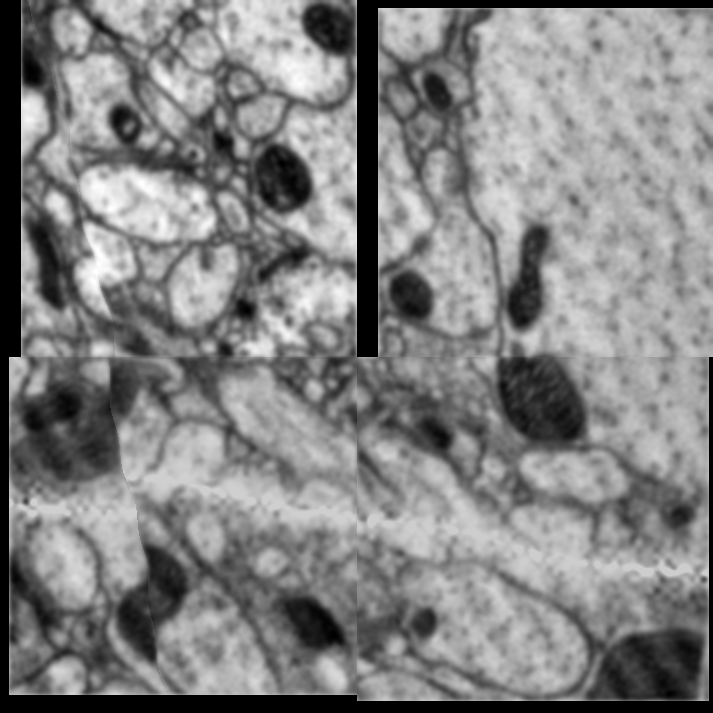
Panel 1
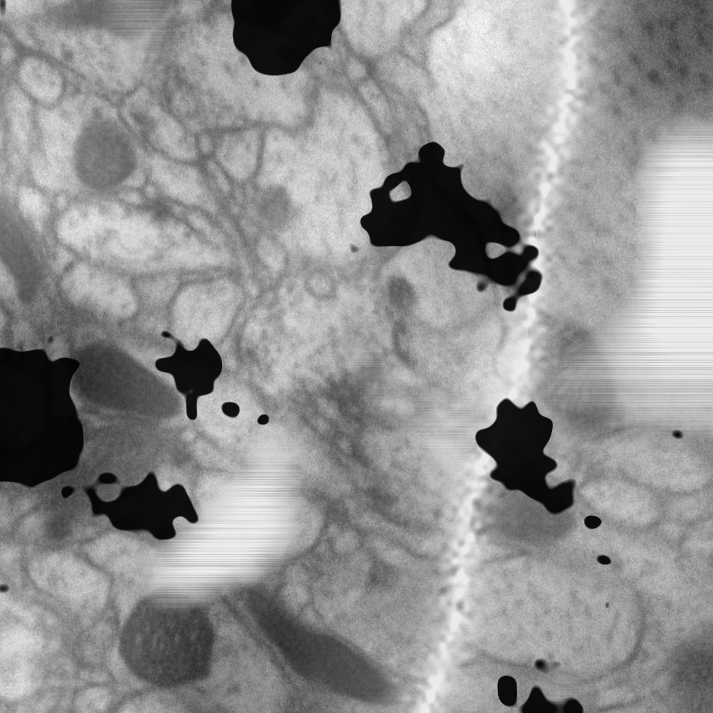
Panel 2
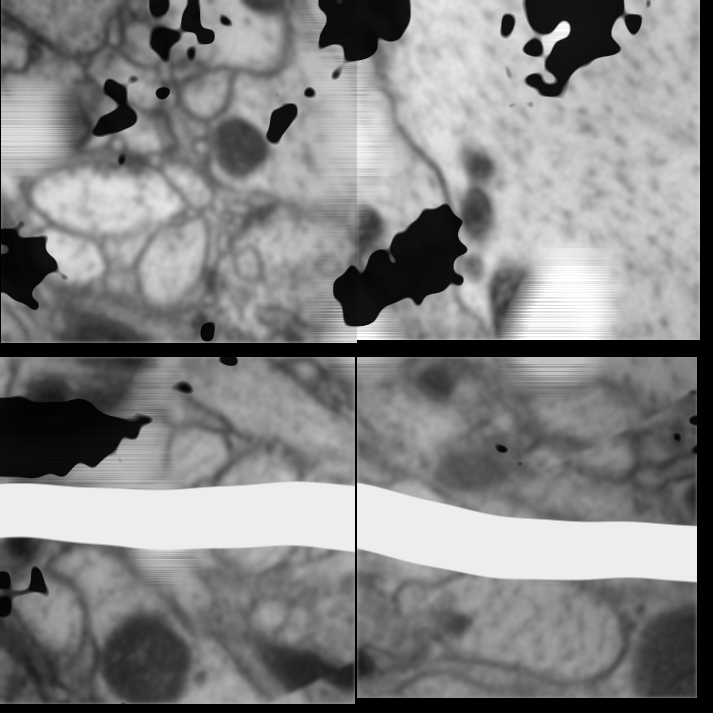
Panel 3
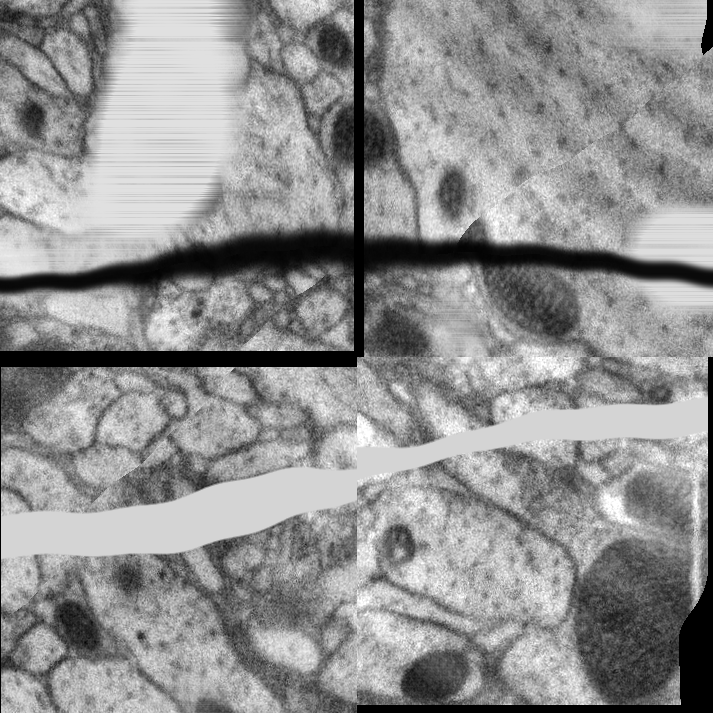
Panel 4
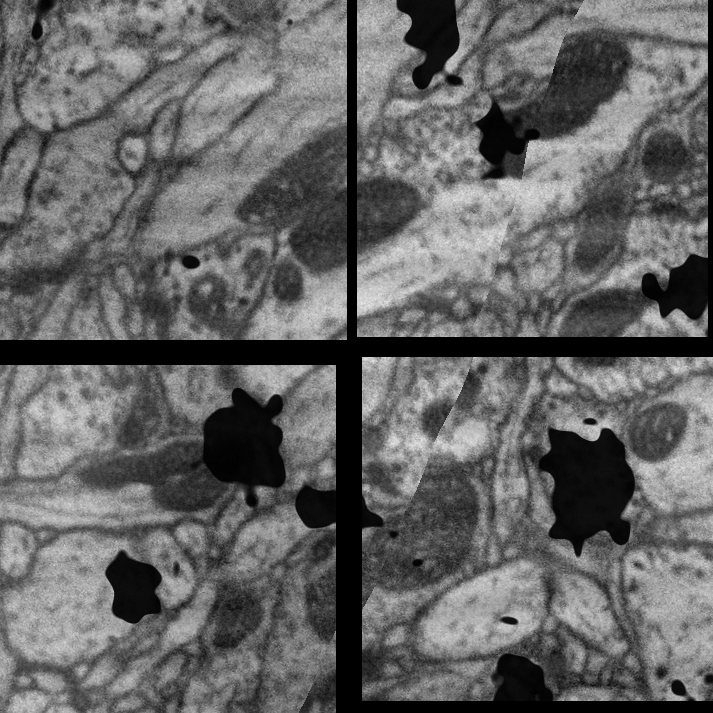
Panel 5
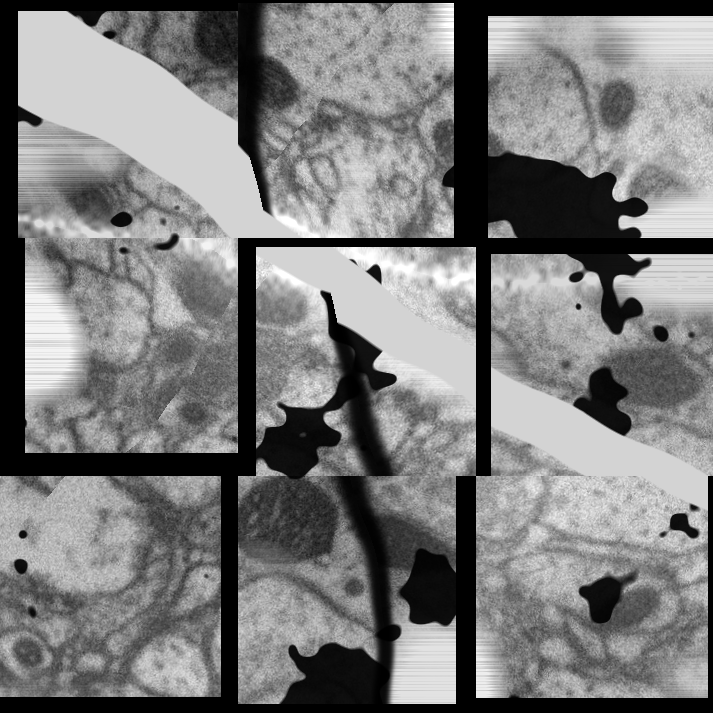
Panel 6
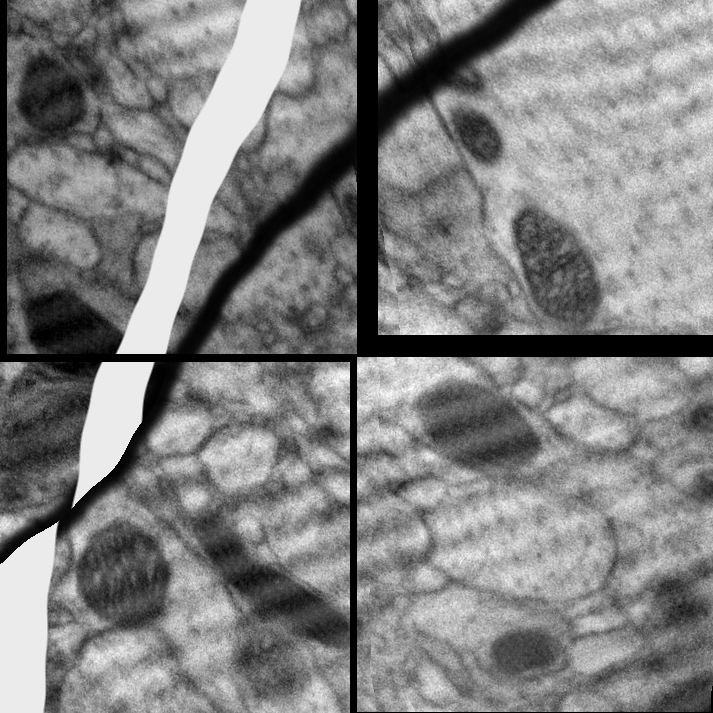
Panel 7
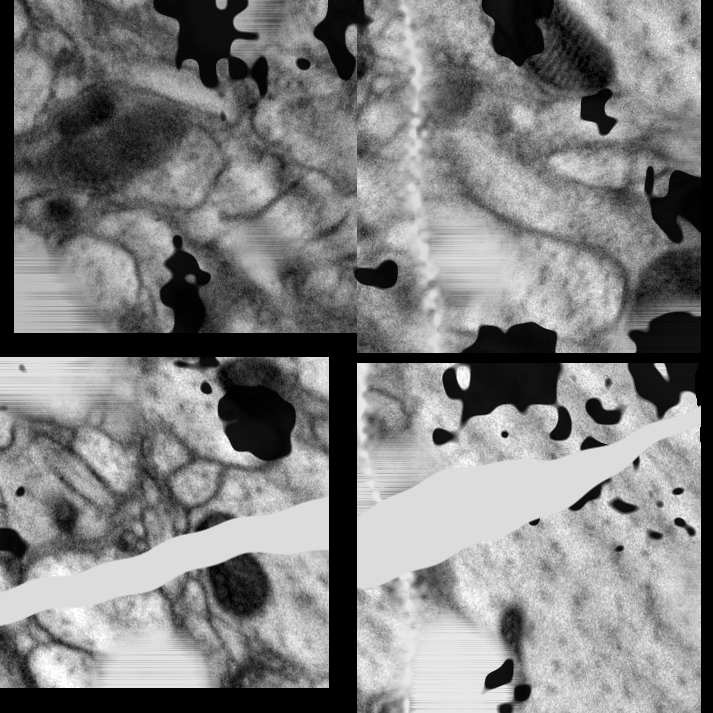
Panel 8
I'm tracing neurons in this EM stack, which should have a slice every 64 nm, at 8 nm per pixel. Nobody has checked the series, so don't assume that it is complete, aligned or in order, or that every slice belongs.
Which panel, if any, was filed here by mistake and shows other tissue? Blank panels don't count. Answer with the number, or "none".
5

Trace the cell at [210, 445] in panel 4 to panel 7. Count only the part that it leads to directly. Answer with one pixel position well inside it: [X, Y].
[237, 457]

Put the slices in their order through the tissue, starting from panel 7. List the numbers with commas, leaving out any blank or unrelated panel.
7, 2, 6, 3, 1, 8, 4

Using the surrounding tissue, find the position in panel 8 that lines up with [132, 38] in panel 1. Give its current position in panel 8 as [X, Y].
[52, 421]

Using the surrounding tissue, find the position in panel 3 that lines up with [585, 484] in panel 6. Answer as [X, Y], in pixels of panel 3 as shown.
[486, 605]

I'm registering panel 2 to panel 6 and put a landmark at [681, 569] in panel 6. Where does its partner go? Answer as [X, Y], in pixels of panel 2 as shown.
[585, 697]

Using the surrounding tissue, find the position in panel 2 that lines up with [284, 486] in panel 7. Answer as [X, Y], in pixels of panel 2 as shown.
[331, 548]

